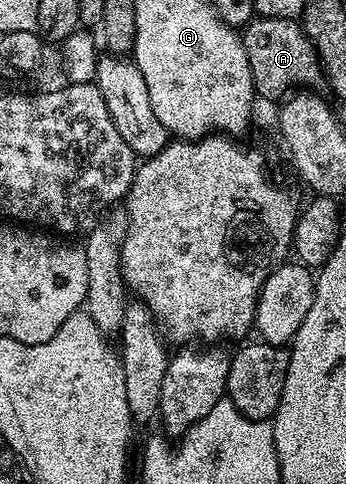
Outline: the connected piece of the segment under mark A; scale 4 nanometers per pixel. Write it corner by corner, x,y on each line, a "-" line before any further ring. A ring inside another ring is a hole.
255,16
241,31
241,36
244,52
248,52
248,68
252,68
254,92
259,99
281,99
295,88
314,88
318,81
323,81
317,48
295,19

